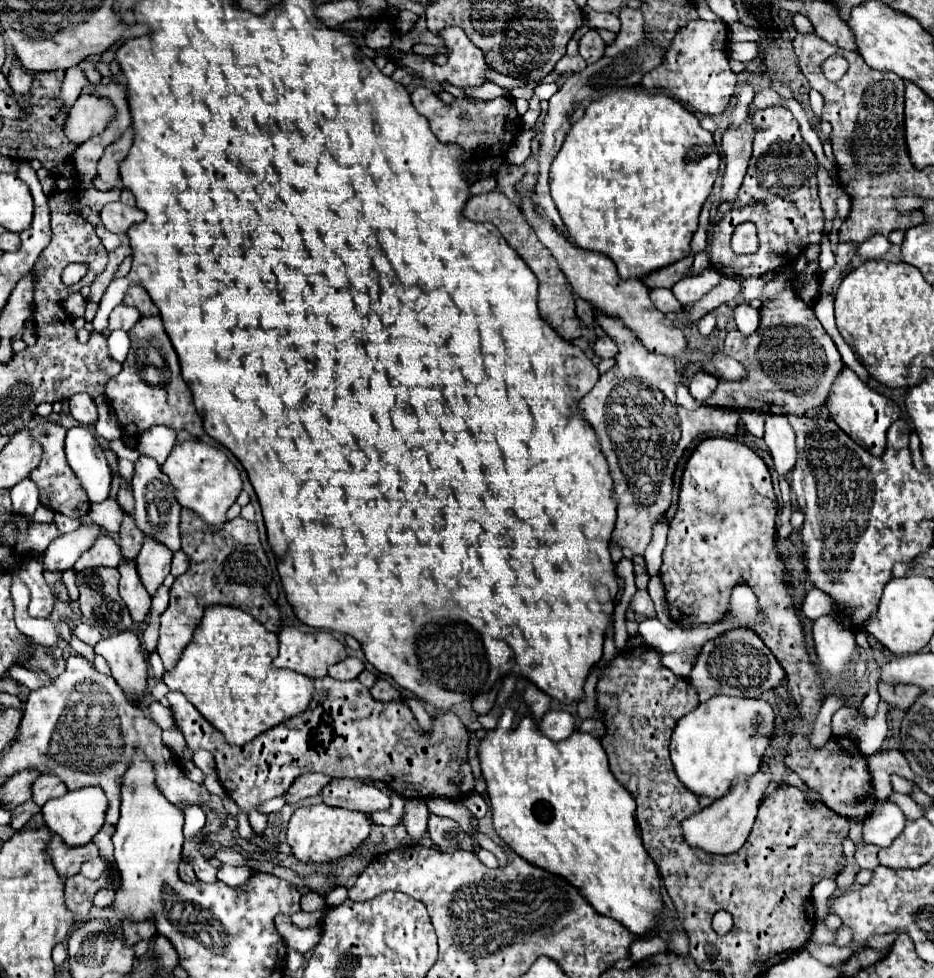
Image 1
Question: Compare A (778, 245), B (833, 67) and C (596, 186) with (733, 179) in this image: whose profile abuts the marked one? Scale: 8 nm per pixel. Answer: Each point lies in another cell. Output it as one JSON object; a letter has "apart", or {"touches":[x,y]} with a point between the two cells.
{"A":{"touches":[748,161]},"B":"apart","C":{"touches":[721,160]}}

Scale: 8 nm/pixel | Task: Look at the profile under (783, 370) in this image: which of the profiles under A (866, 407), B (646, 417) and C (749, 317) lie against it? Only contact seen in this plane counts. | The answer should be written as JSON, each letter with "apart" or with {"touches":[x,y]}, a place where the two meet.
{"A":{"touches":[833,384]},"B":{"touches":[722,407]},"C":{"touches":[754,331]}}

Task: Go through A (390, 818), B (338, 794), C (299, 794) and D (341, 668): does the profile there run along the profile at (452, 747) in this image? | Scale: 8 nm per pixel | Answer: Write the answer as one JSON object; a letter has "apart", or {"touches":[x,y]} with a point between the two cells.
{"A":{"touches":[398,794]},"B":{"touches":[347,777]},"C":{"touches":[308,772]},"D":{"touches":[340,679]}}

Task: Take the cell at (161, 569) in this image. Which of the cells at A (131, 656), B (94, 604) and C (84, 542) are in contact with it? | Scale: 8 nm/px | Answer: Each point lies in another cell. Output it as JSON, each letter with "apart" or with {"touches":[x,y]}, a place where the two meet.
{"A":"apart","B":"apart","C":"apart"}

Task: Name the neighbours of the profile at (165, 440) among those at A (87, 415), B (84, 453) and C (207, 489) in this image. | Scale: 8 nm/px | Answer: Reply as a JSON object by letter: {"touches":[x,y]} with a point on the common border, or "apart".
{"A":"apart","B":"apart","C":{"touches":[169,454]}}

